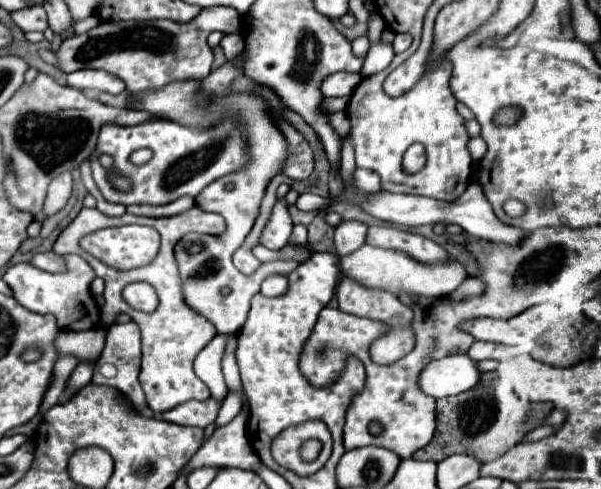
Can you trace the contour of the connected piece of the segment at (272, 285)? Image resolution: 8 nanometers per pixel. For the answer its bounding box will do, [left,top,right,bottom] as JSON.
[261,275,287,297]

